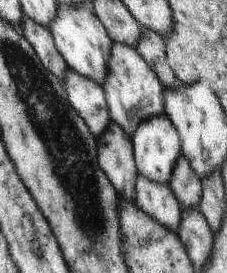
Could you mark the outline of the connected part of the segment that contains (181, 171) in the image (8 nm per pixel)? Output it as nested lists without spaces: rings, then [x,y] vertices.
[[[183,153],[175,161],[168,185],[177,197],[181,208],[188,209],[195,205],[198,206],[202,193],[201,178],[193,170],[192,164]]]

